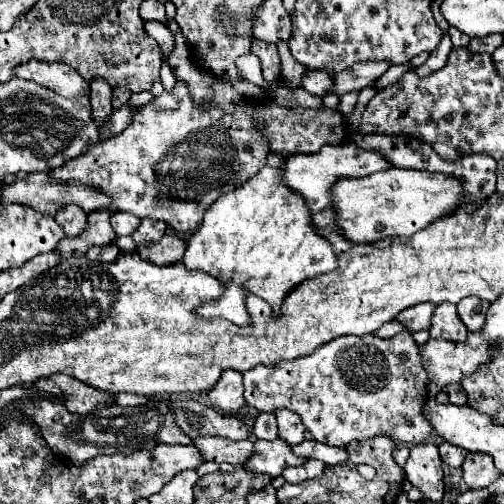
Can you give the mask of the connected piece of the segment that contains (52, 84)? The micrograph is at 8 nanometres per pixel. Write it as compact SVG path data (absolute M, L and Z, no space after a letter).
M30 60L16 68L16 76L24 78L24 80L34 80L36 84L50 88L64 98L90 96L88 82L74 68L70 68L66 64L58 64L58 62L46 64L46 62Z

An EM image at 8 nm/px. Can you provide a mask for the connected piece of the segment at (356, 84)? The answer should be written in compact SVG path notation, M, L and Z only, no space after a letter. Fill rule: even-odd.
M362 62L350 66L350 70L344 70L342 74L334 76L334 88L336 94L346 94L354 90L362 90L364 86L372 86L378 76L382 76L392 62Z

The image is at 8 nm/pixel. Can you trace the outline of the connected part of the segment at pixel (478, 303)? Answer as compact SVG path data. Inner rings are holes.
M464 298L462 302L458 302L458 314L470 332L482 330L482 326L486 324L488 306L490 302L482 302L482 298Z

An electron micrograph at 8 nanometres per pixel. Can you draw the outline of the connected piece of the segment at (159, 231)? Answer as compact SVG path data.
M142 218L138 230L132 234L132 238L134 238L136 244L152 242L152 240L158 240L160 236L164 236L166 228L168 226L164 222L150 222L150 218Z

